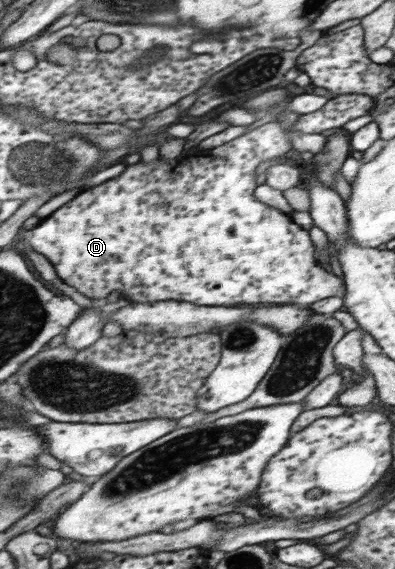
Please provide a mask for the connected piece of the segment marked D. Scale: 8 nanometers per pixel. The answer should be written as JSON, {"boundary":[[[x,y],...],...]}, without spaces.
{"boundary":[[[344,94],[329,99],[323,107],[305,115],[298,115],[298,119],[286,127],[280,123],[259,122],[247,132],[231,141],[213,147],[213,149],[187,149],[175,159],[155,159],[149,163],[133,163],[123,169],[121,175],[115,175],[98,185],[82,189],[76,196],[65,204],[61,205],[44,220],[40,220],[31,230],[25,230],[21,235],[35,252],[45,256],[45,259],[53,266],[54,272],[60,280],[76,289],[81,295],[92,301],[104,299],[111,291],[119,291],[120,297],[131,301],[131,303],[153,303],[173,300],[183,301],[195,305],[206,306],[233,306],[233,305],[253,305],[255,303],[275,303],[275,304],[296,304],[306,307],[309,303],[321,301],[323,298],[331,296],[340,296],[339,289],[343,287],[343,279],[327,272],[321,266],[318,266],[317,259],[314,255],[314,246],[309,240],[307,230],[303,230],[299,225],[295,225],[292,219],[283,212],[279,212],[273,207],[269,207],[257,200],[253,196],[255,184],[255,169],[257,165],[265,161],[282,158],[291,148],[289,135],[293,131],[299,133],[314,134],[323,129],[331,129],[337,125],[343,125],[348,120],[368,115],[372,109],[372,100],[367,95]]]}

